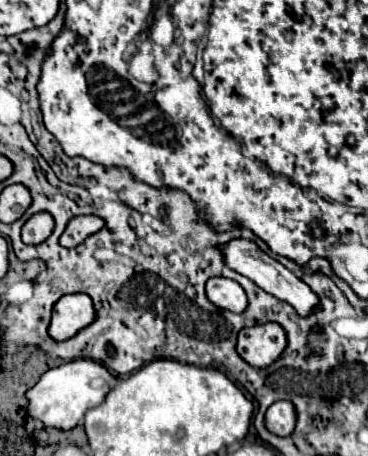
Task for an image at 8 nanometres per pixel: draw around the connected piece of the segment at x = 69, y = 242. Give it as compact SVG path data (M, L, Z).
M77 215L67 223L63 235L59 237L59 245L67 247L67 249L77 247L91 233L97 233L101 227L103 227L103 219L99 219L95 215Z

